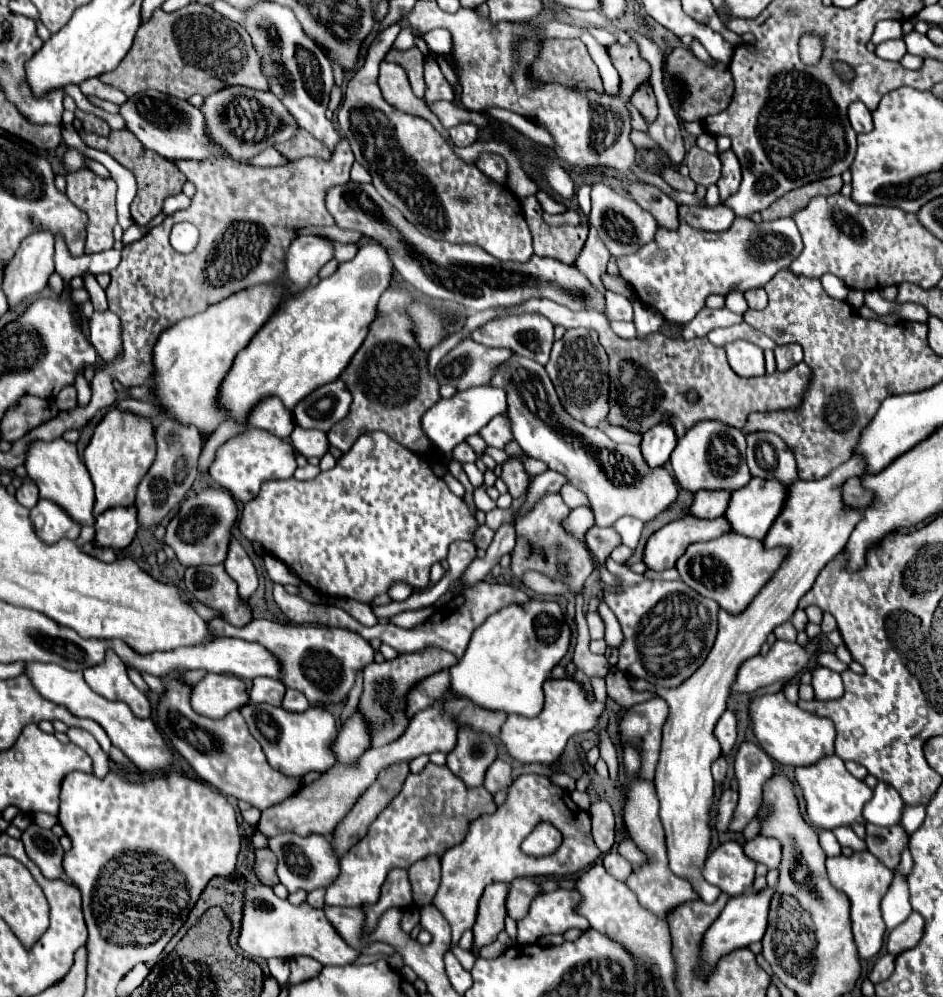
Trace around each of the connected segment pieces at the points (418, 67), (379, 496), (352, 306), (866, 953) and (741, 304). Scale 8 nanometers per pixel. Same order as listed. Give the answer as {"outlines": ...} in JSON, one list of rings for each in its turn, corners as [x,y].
{"outlines":[[[[415,47],[413,51],[397,51],[393,53],[393,63],[401,65],[411,81],[411,89],[419,99],[423,97],[425,91],[425,79],[423,79],[423,53]]],[[[369,431],[369,433],[363,433],[363,435],[353,443],[353,447],[337,459],[337,463],[335,463],[333,469],[321,471],[321,473],[319,473],[315,479],[311,479],[311,481],[297,481],[295,477],[291,477],[291,479],[271,479],[271,481],[267,481],[267,483],[263,483],[259,495],[257,495],[255,499],[251,499],[251,501],[243,507],[243,513],[241,513],[241,517],[239,517],[239,531],[241,531],[241,535],[243,535],[245,539],[261,543],[261,547],[263,547],[267,553],[279,557],[301,581],[309,583],[315,591],[319,591],[321,595],[331,595],[331,597],[349,597],[349,599],[355,599],[355,601],[361,601],[361,603],[371,603],[377,595],[387,593],[393,583],[407,583],[407,585],[413,587],[413,591],[423,591],[423,589],[427,589],[427,587],[429,587],[429,569],[431,569],[431,565],[445,559],[447,547],[449,547],[453,541],[457,541],[457,539],[465,539],[465,541],[471,539],[471,533],[475,531],[475,527],[477,527],[477,521],[475,521],[475,517],[469,513],[467,503],[465,503],[461,497],[457,497],[457,495],[453,495],[453,493],[449,491],[449,487],[445,485],[445,481],[439,479],[439,477],[431,471],[429,463],[421,461],[417,455],[413,455],[411,451],[407,451],[407,447],[395,443],[395,441],[393,441],[389,435],[385,435],[383,431]]],[[[367,243],[357,251],[357,255],[351,261],[339,263],[337,271],[331,277],[321,279],[319,285],[315,287],[307,287],[307,291],[303,291],[299,299],[291,299],[291,303],[283,303],[283,307],[279,307],[279,311],[275,311],[269,317],[269,321],[255,333],[249,345],[237,353],[229,373],[221,381],[217,405],[229,417],[245,425],[249,413],[263,397],[269,395],[279,397],[285,409],[293,411],[297,403],[303,401],[307,395],[311,395],[317,387],[335,381],[341,375],[341,371],[347,367],[351,357],[355,355],[357,347],[363,343],[367,335],[367,327],[371,319],[375,319],[375,303],[379,301],[381,293],[389,287],[391,277],[393,277],[393,265],[387,257],[385,247]]],[[[863,851],[863,853],[853,853],[851,857],[845,857],[845,855],[829,857],[827,873],[829,873],[831,885],[843,891],[851,901],[851,927],[853,927],[853,939],[857,945],[859,959],[871,959],[873,955],[879,953],[881,943],[883,943],[885,923],[881,915],[881,899],[893,881],[893,871],[889,871],[869,851]]],[[[729,293],[727,297],[725,297],[725,307],[727,309],[731,309],[733,313],[745,313],[747,311],[747,301],[745,301],[745,297],[743,297],[743,293]]]]}

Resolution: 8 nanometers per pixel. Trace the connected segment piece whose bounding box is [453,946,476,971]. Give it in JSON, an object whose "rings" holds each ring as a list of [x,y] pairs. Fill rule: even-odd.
{"rings":[[[459,946],[453,947],[453,953],[460,961],[464,969],[467,971],[471,971],[476,961],[476,958],[474,957],[474,955],[471,952],[460,948]]]}

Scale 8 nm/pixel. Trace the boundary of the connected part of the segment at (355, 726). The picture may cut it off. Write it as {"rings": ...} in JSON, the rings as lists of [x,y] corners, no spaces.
{"rings":[[[355,713],[339,731],[335,741],[335,753],[339,763],[353,763],[367,749],[367,727]]]}

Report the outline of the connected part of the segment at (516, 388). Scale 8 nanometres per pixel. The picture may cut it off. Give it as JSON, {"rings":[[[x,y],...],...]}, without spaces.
{"rings":[[[511,357],[515,365],[495,367],[489,381],[491,387],[507,393],[507,411],[503,415],[509,421],[511,433],[529,457],[541,459],[549,469],[565,475],[571,485],[587,495],[599,527],[611,527],[623,515],[651,521],[675,501],[675,479],[663,467],[651,471],[643,463],[637,445],[615,443],[599,427],[585,427],[571,417],[561,405],[547,371],[541,365],[525,365],[523,359],[517,359]]]}

